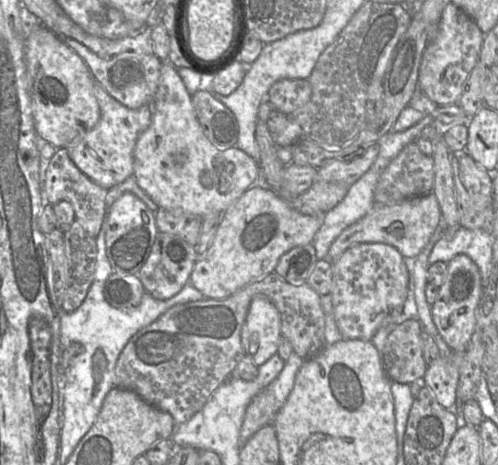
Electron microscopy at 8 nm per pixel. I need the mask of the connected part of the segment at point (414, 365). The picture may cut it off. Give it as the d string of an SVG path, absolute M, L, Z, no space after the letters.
M407 319L394 325L387 336L381 358L392 382L411 384L424 377L427 364L423 358L422 331L418 319Z

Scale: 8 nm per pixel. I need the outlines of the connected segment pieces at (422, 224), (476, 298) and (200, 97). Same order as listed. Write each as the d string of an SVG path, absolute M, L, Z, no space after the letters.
M431 192L396 204L375 204L359 221L343 230L332 243L327 259L336 260L345 250L358 243L384 243L395 247L405 259L415 259L427 245L441 221L441 210Z
M464 254L447 263L447 274L435 302L431 305L432 320L446 344L453 351L466 351L476 325L476 309L482 295L481 275L477 265Z
M199 89L191 101L208 140L221 150L236 146L238 124L234 114L206 90Z

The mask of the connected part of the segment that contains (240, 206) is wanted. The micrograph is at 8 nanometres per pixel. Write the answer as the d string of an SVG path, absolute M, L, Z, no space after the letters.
M258 181L237 199L222 214L216 234L206 250L198 256L191 272L189 283L205 298L227 298L251 282L258 281L274 272L280 257L296 246L312 244L314 236L322 224L322 217L306 215L295 210L289 202L278 196L263 181Z

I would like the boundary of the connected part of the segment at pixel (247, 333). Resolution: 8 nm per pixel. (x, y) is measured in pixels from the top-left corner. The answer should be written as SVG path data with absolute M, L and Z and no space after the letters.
M255 296L241 329L241 343L246 356L261 366L277 353L281 337L280 314L264 296Z

